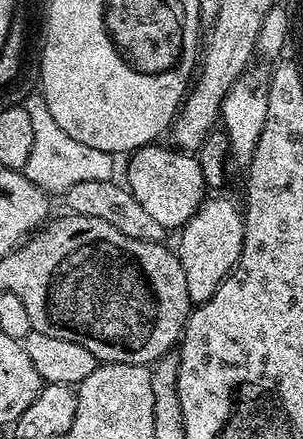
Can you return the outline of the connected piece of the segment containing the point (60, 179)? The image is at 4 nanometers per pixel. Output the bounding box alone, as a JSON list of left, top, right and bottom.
[22,92,113,196]

